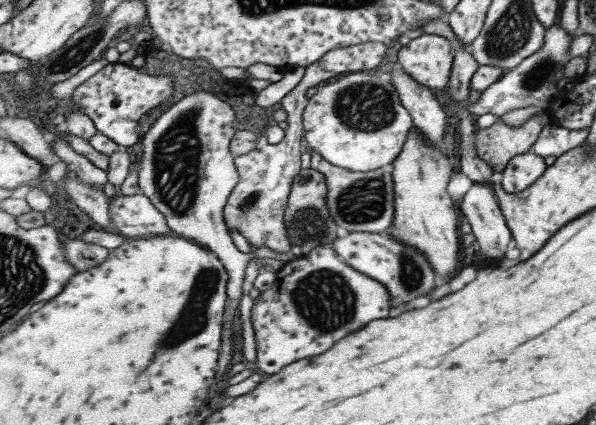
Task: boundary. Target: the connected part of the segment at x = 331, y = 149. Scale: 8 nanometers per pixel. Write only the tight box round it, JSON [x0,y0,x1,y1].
[303,72,415,173]

